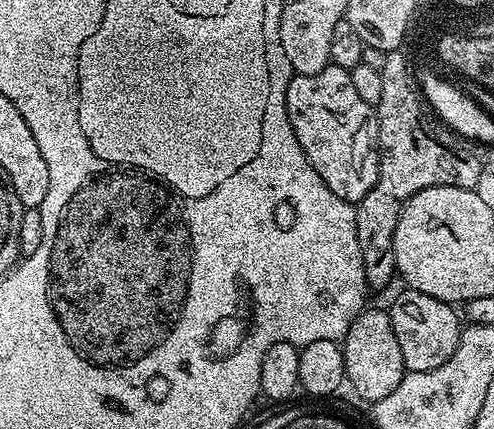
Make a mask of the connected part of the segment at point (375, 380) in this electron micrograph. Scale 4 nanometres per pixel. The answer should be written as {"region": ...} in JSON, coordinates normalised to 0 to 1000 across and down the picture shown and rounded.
{"region":[[[755,711],[743,713],[729,732],[711,741],[709,762],[688,793],[696,860],[700,862],[698,890],[733,930],[743,930],[743,942],[755,944],[794,916],[824,869],[818,851],[818,830],[810,825],[810,802],[802,797],[802,776],[794,776],[794,748],[787,723]]]}

